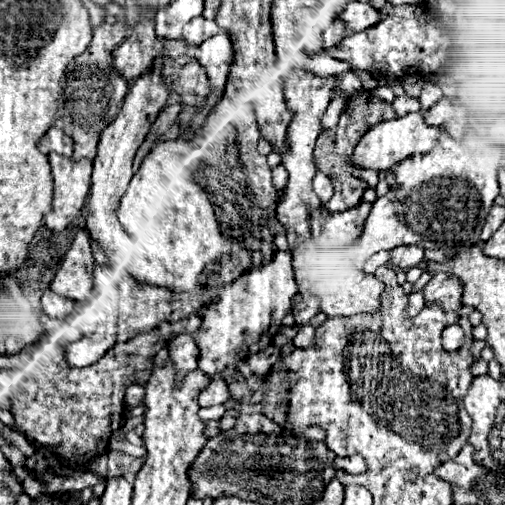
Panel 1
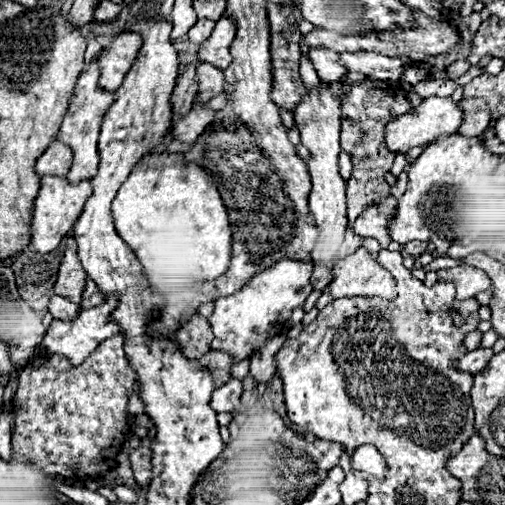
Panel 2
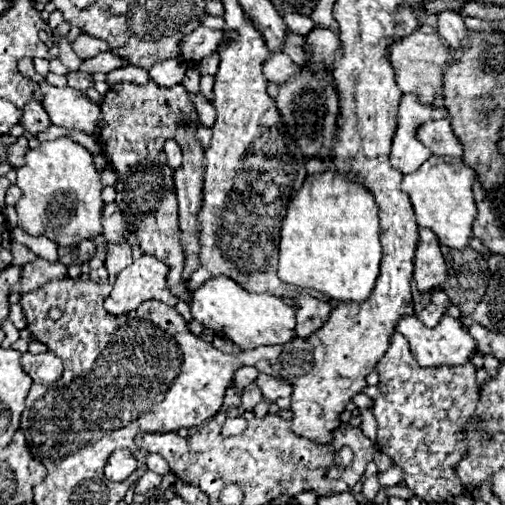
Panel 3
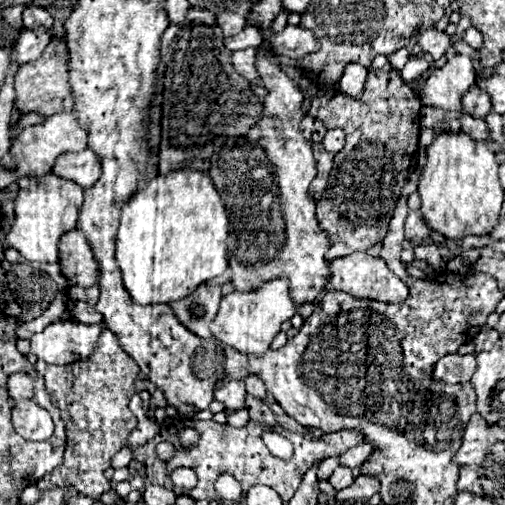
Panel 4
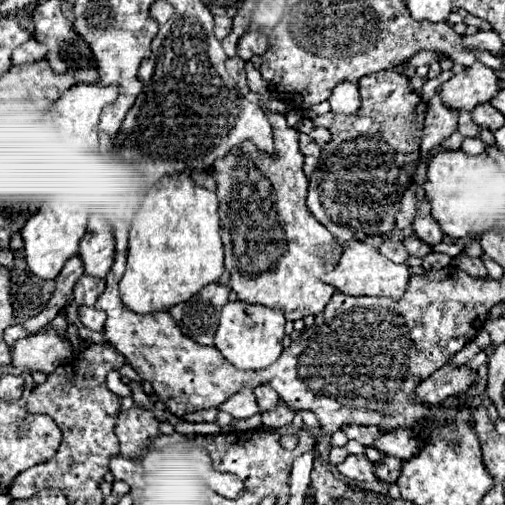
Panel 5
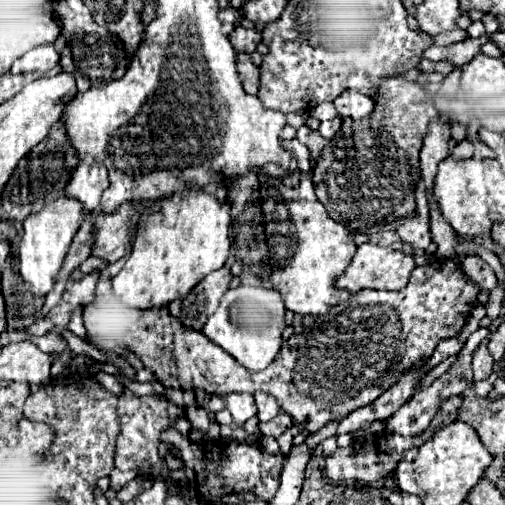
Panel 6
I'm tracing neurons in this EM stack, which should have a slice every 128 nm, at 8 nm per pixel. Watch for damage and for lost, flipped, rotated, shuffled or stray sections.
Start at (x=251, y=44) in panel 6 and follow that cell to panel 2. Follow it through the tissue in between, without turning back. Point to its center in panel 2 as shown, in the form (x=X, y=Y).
(x=434, y=37)

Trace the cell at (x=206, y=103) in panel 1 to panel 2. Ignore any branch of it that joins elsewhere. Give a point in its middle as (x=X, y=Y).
(x=214, y=50)

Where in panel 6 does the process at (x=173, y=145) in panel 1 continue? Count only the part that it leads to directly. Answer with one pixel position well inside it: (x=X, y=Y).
(x=181, y=239)

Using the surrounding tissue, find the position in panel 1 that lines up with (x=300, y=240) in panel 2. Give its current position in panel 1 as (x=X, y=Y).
(x=282, y=253)

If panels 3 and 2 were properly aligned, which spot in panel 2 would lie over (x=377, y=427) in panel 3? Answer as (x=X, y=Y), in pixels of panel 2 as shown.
(x=118, y=445)

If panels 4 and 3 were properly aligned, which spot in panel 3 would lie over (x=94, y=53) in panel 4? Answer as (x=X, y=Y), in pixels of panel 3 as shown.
(x=408, y=52)

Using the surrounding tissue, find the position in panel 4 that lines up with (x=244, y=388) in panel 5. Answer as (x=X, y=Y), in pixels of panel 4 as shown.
(x=238, y=383)

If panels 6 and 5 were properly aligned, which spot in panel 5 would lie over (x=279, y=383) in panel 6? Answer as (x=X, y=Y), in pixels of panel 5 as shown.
(x=283, y=381)

